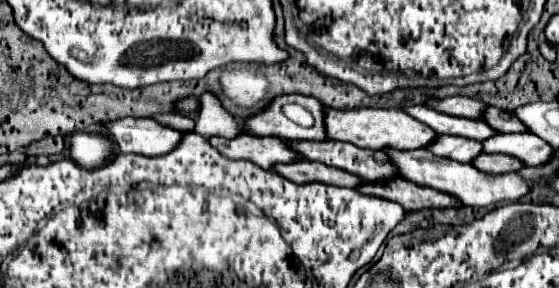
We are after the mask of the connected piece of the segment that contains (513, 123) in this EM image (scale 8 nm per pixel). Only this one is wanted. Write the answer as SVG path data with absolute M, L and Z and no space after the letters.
M487 108L487 118L485 122L497 130L497 132L503 132L503 134L519 134L519 132L529 132L527 126L513 114L513 112L507 112L507 110L499 110L499 108Z

